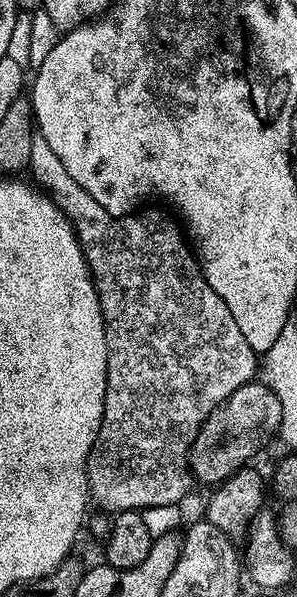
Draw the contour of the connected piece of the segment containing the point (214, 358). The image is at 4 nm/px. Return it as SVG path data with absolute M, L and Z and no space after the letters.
M39 136L33 137L30 144L28 170L30 171L31 181L47 197L51 198L53 204L68 217L68 222L72 225L73 232L76 233L76 239L80 241L84 259L88 261L88 271L91 272L92 282L96 285L98 300L100 301L102 316L104 317L106 352L108 353L106 400L104 401L100 431L94 440L92 451L88 457L88 493L91 501L95 505L97 502L104 510L112 510L111 512L122 510L148 512L151 506L172 506L175 502L182 501L188 494L188 482L190 483L188 450L194 444L202 424L231 394L238 392L238 388L242 388L246 383L253 381L257 377L257 352L254 348L250 348L250 344L246 344L246 336L242 336L234 316L230 316L230 308L226 308L226 304L222 304L222 296L218 296L218 292L214 292L214 288L210 288L210 284L206 284L204 273L200 271L199 261L195 253L190 249L189 243L186 241L185 235L182 233L175 217L172 217L173 219L167 218L160 210L145 209L140 213L133 212L125 214L123 218L115 218L113 214L106 212L106 208L102 208L102 204L98 204L98 200L94 200L94 196L87 194L69 176L66 168L62 168L62 160L58 160L58 156L54 156L54 151L50 149L50 144L46 144L46 140Z

